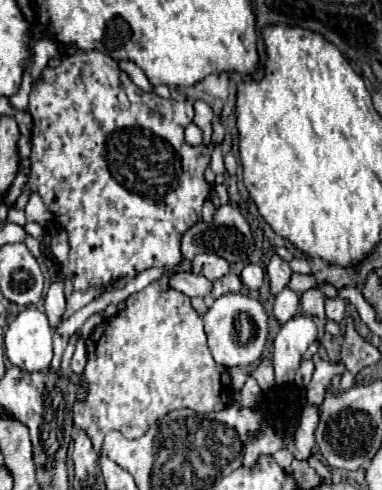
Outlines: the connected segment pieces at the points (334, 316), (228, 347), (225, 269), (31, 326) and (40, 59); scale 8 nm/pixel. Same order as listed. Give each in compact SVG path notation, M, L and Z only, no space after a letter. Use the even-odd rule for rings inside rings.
M333 298L325 300L326 317L333 322L341 322L345 318L345 300L343 298Z
M225 294L217 298L215 304L207 310L203 322L209 338L209 350L217 364L225 368L245 368L261 360L269 336L269 324L265 308L255 298L249 298L245 294Z
M207 252L207 254L197 254L193 258L193 274L201 274L207 280L217 280L221 276L229 274L229 262L221 256L217 256L215 252Z
M37 308L23 310L5 332L5 350L13 366L27 372L41 372L49 368L53 358L53 332L47 316Z
M43 38L39 40L35 46L33 46L33 66L31 66L31 76L33 80L37 80L41 76L41 70L47 66L49 58L57 56L59 50L57 50L57 44L55 40L51 38Z

